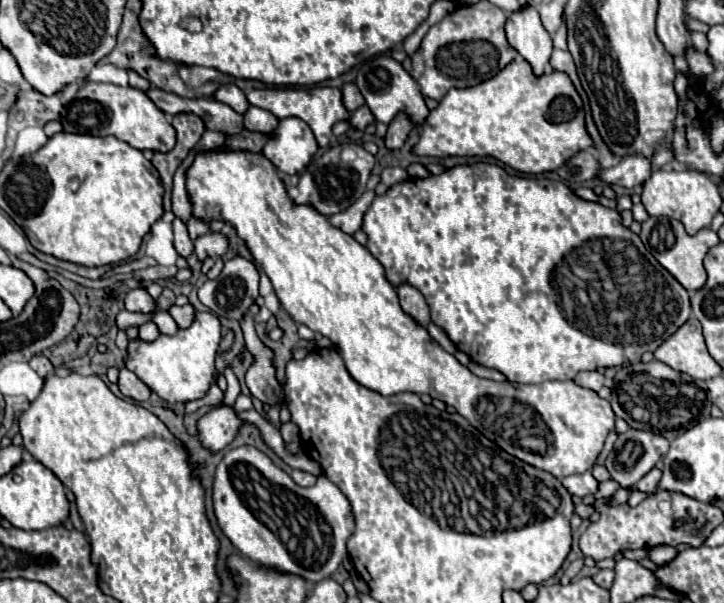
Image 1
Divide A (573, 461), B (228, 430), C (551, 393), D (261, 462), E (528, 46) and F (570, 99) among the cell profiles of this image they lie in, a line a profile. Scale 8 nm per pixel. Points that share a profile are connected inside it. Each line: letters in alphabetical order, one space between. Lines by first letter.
A C
B
D
E
F

